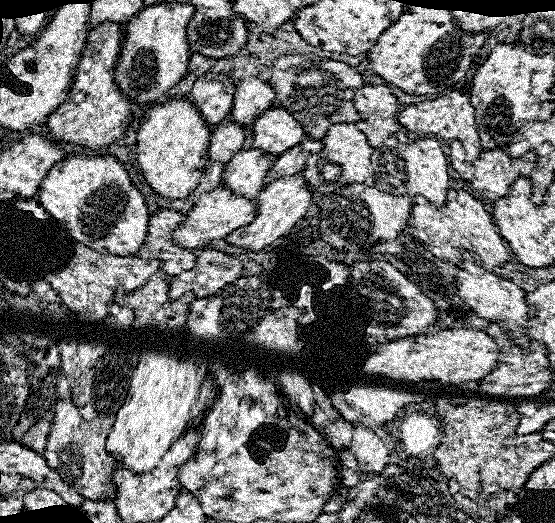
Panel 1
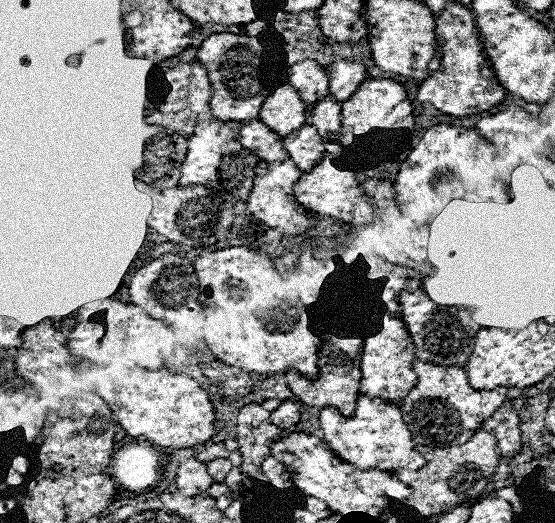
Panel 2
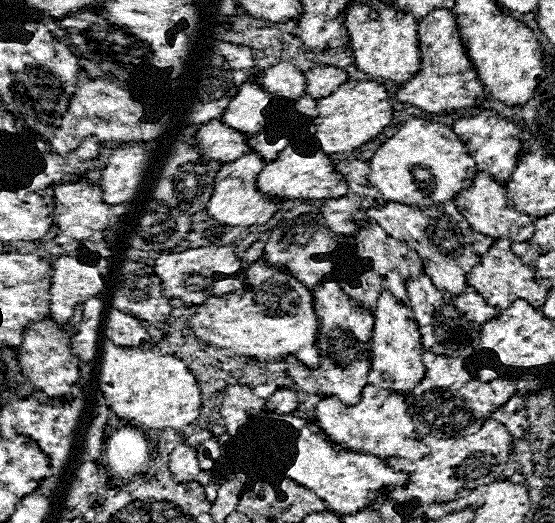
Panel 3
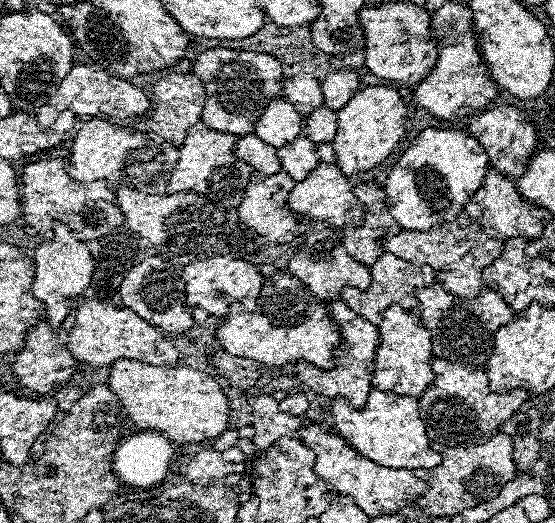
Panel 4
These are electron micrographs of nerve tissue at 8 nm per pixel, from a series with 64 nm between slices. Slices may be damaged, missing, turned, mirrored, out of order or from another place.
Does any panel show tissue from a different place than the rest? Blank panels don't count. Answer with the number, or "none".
none

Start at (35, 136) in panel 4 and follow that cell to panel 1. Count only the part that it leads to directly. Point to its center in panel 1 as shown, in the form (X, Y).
(490, 175)

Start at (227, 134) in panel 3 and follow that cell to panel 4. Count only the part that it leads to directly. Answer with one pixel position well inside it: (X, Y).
(250, 149)

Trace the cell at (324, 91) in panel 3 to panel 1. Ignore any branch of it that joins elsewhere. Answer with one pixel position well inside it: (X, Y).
(215, 95)

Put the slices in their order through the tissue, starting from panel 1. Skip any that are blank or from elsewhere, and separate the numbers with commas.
1, 4, 2, 3

